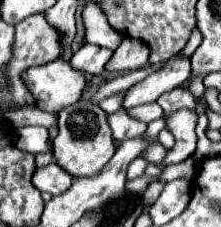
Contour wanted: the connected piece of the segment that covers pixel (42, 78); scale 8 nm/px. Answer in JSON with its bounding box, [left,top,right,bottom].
[23,61,85,113]

